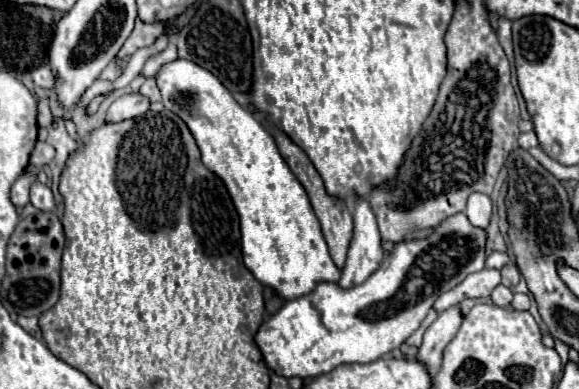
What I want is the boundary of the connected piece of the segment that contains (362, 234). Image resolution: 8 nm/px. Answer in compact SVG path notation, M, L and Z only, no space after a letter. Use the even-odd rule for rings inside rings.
M363 196L353 198L353 238L349 244L347 260L341 270L341 286L355 286L367 280L367 274L383 262L381 234L369 200Z

